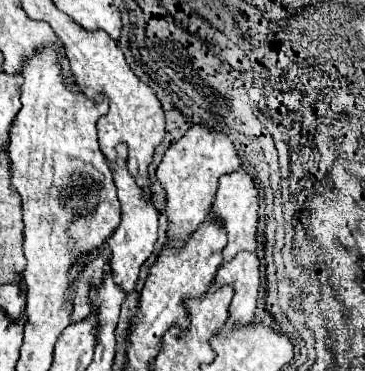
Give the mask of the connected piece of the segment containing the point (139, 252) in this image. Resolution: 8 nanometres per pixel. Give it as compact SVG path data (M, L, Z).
M124 144L118 146L118 162L112 164L112 172L114 172L114 182L118 188L118 200L122 204L122 222L114 230L114 234L108 238L108 246L112 252L110 268L112 268L114 282L118 282L118 286L122 286L126 294L130 294L136 288L140 266L148 260L148 256L154 250L156 230L158 230L158 212L154 204L142 194L140 186L130 176L130 172L126 172L126 146Z

